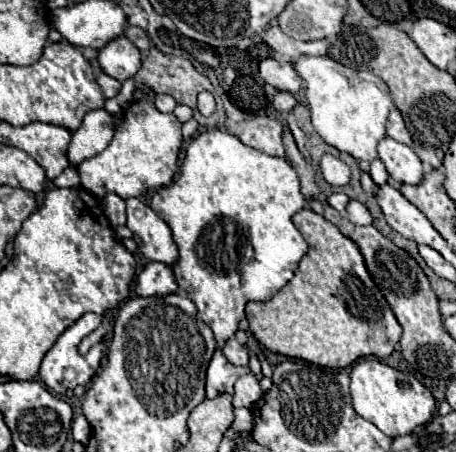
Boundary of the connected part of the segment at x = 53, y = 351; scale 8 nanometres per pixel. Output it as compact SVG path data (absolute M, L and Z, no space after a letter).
M88 312L84 316L80 316L70 328L64 330L64 334L56 340L56 344L46 352L42 364L40 364L40 378L44 380L44 384L54 390L56 394L64 394L66 390L72 390L74 386L78 384L88 384L92 380L92 376L96 374L96 370L100 368L100 362L102 358L106 356L106 350L108 350L108 342L100 342L96 346L92 346L86 354L80 354L78 352L78 346L82 342L84 336L88 336L90 332L94 332L102 322L102 316L100 314L94 314L94 312Z

